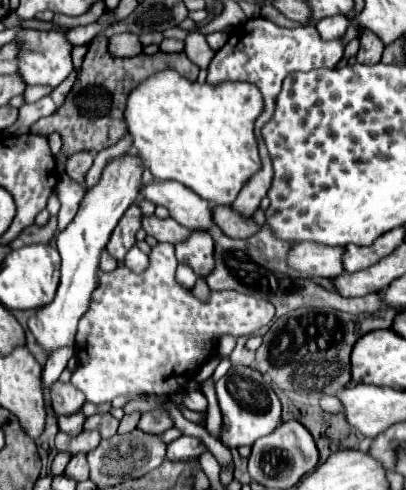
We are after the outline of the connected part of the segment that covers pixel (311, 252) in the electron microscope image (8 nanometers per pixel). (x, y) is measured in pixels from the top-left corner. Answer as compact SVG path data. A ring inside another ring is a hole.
M300 242L292 246L288 262L292 262L292 268L308 274L310 278L336 278L346 272L342 264L342 254L344 248L340 246Z

